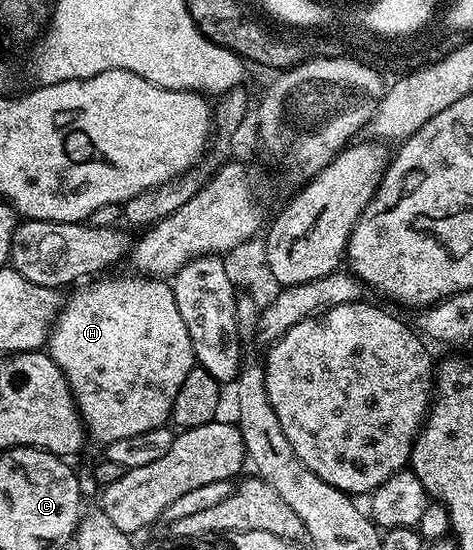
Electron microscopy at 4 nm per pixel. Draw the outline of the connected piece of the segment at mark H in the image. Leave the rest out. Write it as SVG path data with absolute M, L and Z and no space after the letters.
M104 275L99 279L89 280L87 283L81 284L79 287L73 288L72 293L67 294L66 300L60 306L60 314L56 317L56 322L52 325L52 331L48 334L48 339L46 342L46 352L48 356L54 359L54 363L58 363L58 367L62 371L62 375L66 375L68 380L68 385L72 389L72 397L76 401L76 407L80 410L80 417L84 420L86 426L86 433L89 438L92 437L94 440L100 444L100 447L106 447L110 443L114 443L118 439L130 439L130 435L142 435L142 431L154 431L161 427L167 426L169 424L172 408L174 407L174 398L178 396L178 391L182 387L182 382L186 379L186 375L190 375L190 371L194 368L197 368L197 361L194 353L194 348L191 346L190 334L186 329L186 324L182 321L181 312L178 311L178 305L175 302L174 291L172 290L171 284L167 280L158 278L158 277L145 277L143 275L131 275L132 277L108 277L112 275Z

